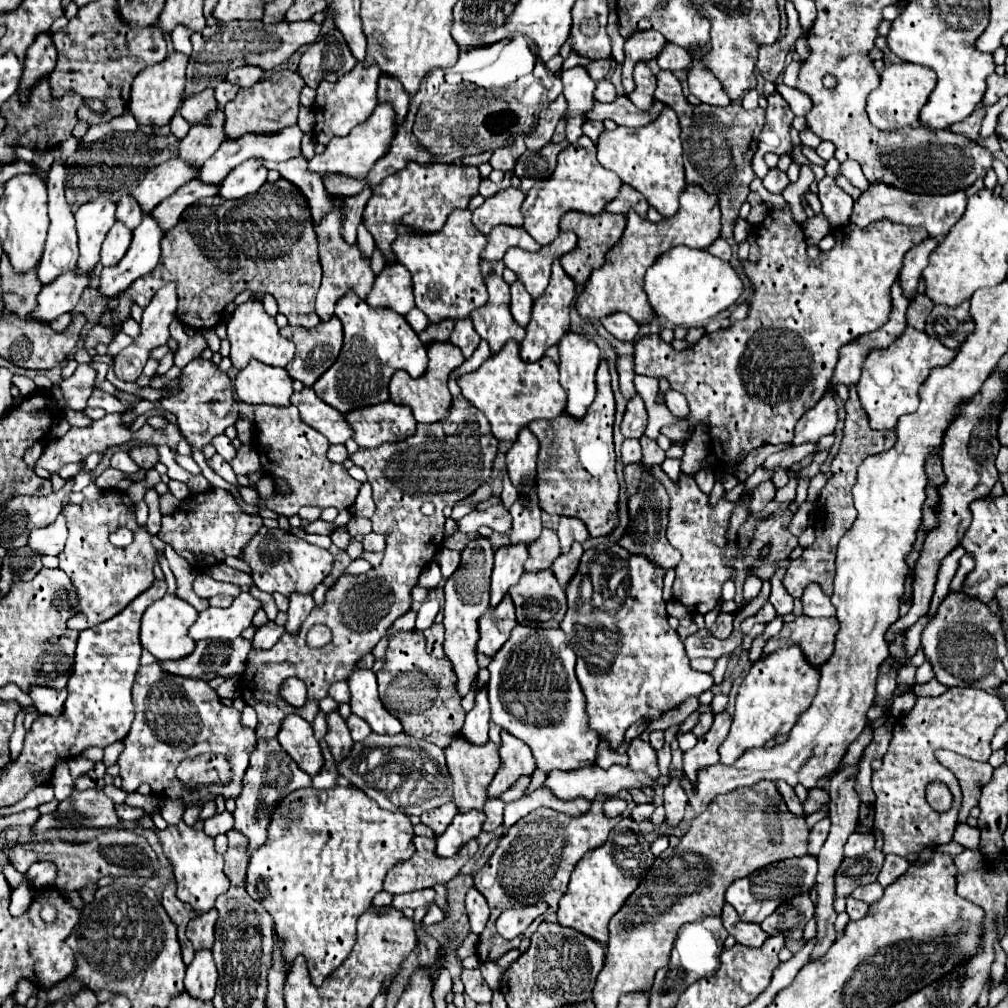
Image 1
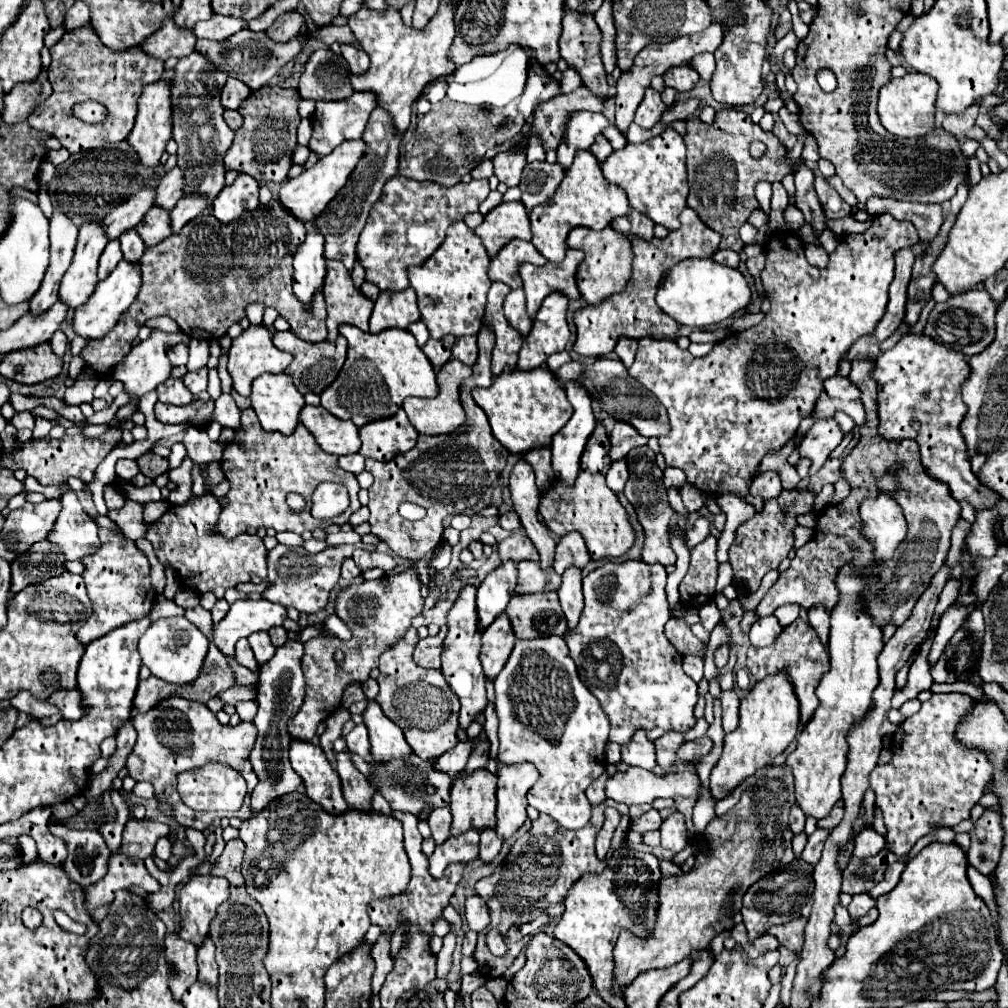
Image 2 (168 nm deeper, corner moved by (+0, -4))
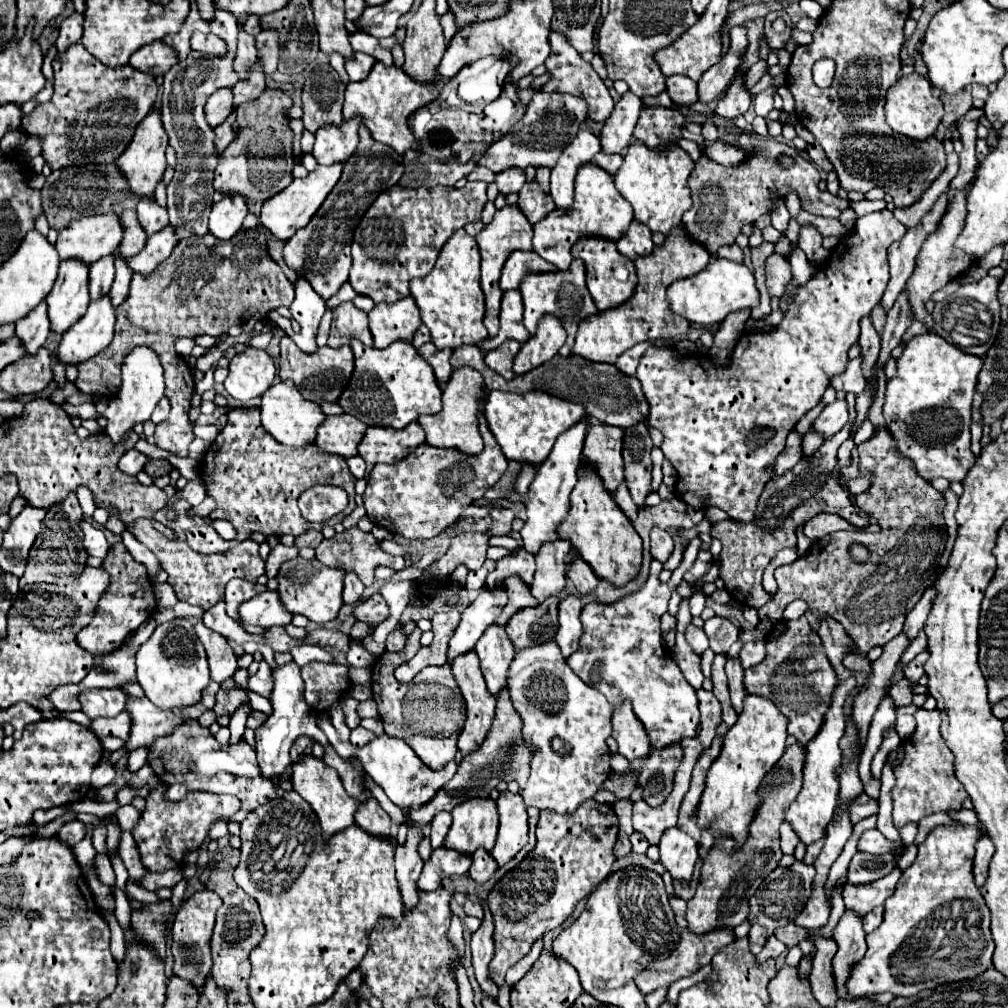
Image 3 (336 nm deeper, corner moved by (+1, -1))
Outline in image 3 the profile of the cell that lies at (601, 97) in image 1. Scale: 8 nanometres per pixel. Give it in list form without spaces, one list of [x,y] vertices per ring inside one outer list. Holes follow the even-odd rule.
[[[536,92],[534,98],[530,100],[530,104],[526,106],[526,112],[524,112],[520,124],[516,122],[512,126],[510,134],[496,140],[484,152],[484,156],[478,160],[478,166],[486,166],[494,174],[498,174],[502,170],[508,170],[508,168],[526,170],[528,166],[554,168],[560,154],[562,154],[562,150],[572,142],[572,138],[576,136],[580,126],[586,122],[584,120],[586,112],[588,112],[588,106],[586,106],[586,102],[582,98],[576,98],[572,94]]]

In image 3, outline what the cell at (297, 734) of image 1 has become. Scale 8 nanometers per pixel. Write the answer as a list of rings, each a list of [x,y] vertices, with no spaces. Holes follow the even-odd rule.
[[[304,756],[298,764],[292,766],[292,784],[294,784],[294,790],[312,806],[314,814],[318,816],[322,826],[322,838],[326,842],[328,842],[328,836],[354,824],[354,812],[358,810],[358,806],[356,802],[352,802],[352,798],[348,798],[336,770],[326,766],[322,760],[314,756]]]

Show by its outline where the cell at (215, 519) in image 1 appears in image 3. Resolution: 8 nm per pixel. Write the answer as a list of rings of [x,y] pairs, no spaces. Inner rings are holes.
[[[172,506],[172,510],[176,510],[176,520],[168,520],[166,518],[168,508],[164,508],[164,510],[156,512],[154,518],[138,518],[136,522],[132,522],[132,526],[126,526],[126,530],[132,532],[134,538],[140,544],[144,544],[150,552],[154,552],[154,556],[162,562],[162,568],[168,574],[168,584],[174,588],[178,600],[200,606],[206,612],[224,598],[224,586],[228,584],[228,580],[242,578],[242,580],[256,582],[264,574],[264,562],[258,554],[260,546],[254,540],[244,540],[244,542],[240,542],[240,546],[234,546],[232,550],[228,550],[224,554],[198,554],[198,552],[190,550],[184,532],[188,526],[196,524],[194,520],[200,520],[200,518],[196,518],[196,516],[190,518],[188,512],[184,510],[184,506]],[[152,520],[168,526],[172,532],[176,532],[176,538],[174,540],[166,538],[162,532],[154,530]]]

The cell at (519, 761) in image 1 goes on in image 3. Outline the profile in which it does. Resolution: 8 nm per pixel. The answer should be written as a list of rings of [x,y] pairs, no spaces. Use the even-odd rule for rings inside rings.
[[[502,792],[496,804],[500,814],[500,828],[496,846],[490,856],[496,860],[498,866],[504,866],[528,844],[528,816],[520,794]]]

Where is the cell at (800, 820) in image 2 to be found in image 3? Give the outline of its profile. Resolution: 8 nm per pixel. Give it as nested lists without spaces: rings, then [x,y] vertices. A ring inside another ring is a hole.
[[[782,822],[782,826],[780,826],[780,850],[782,850],[782,854],[794,854],[796,844],[798,844],[798,838],[796,838],[792,826],[788,826],[788,822]]]

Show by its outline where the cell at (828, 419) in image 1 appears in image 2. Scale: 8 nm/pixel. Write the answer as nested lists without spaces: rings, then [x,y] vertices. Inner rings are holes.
[[[833,375],[833,377],[829,377],[829,381],[825,381],[825,389],[823,389],[811,417],[813,417],[813,421],[831,419],[831,415],[835,415],[837,411],[847,413],[857,425],[863,425],[863,421],[865,421],[865,409],[861,405],[861,397],[859,397],[857,389],[853,389],[853,385],[847,377]]]

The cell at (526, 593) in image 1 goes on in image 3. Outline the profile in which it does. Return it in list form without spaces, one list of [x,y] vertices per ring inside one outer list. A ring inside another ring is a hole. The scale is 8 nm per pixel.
[[[548,598],[548,602],[536,608],[524,608],[506,626],[506,634],[516,650],[528,646],[544,644],[554,638],[558,630],[558,598]]]

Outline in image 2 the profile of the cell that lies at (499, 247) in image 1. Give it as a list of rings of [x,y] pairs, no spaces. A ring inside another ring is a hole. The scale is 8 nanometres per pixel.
[[[511,239],[507,245],[503,245],[497,255],[491,257],[489,267],[489,279],[491,281],[503,281],[511,289],[522,287],[522,279],[517,273],[517,265],[521,263],[533,263],[533,265],[545,265],[545,257],[533,247],[533,243],[523,239]]]

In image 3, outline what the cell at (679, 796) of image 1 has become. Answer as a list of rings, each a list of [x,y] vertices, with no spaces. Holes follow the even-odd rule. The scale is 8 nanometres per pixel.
[[[672,828],[664,832],[660,840],[660,862],[678,882],[690,882],[694,864],[698,860],[696,842],[684,834],[680,828]]]

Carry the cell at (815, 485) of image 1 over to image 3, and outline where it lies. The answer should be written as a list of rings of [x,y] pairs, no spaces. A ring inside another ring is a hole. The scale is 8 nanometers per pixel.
[[[834,400],[832,404],[828,404],[822,414],[816,418],[814,426],[816,430],[824,436],[830,438],[832,434],[836,434],[836,430],[840,430],[844,424],[848,422],[848,406],[846,400]]]

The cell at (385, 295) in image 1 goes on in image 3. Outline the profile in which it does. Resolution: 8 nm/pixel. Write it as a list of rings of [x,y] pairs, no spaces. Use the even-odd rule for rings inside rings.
[[[412,296],[402,298],[400,302],[376,304],[368,318],[370,332],[374,336],[374,348],[386,348],[396,340],[412,342],[414,332],[422,324]]]

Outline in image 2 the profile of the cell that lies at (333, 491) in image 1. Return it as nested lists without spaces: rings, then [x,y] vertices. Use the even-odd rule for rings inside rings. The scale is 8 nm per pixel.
[[[245,409],[241,413],[241,429],[235,433],[235,439],[225,447],[223,459],[221,459],[221,469],[231,483],[231,491],[227,493],[229,505],[221,511],[221,517],[217,521],[217,531],[221,531],[223,537],[237,537],[245,533],[249,527],[273,527],[275,531],[293,531],[293,533],[303,533],[303,531],[313,531],[317,527],[329,527],[333,523],[343,525],[349,521],[351,513],[355,513],[361,503],[359,503],[359,483],[355,475],[345,473],[337,465],[337,457],[329,455],[321,449],[321,445],[315,441],[313,433],[307,431],[301,423],[295,427],[291,435],[275,433],[275,431],[265,431],[253,409]],[[323,481],[333,481],[343,485],[349,491],[351,505],[345,513],[339,517],[321,521],[311,515],[311,495],[315,487]],[[287,493],[301,493],[307,499],[307,509],[297,513],[293,511],[285,495]]]

